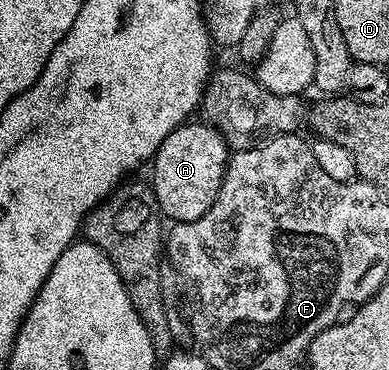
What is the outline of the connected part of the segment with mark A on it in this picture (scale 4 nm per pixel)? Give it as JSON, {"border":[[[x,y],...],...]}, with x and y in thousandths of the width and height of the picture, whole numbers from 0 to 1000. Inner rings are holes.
{"border":[[[486,324],[450,346],[404,416],[388,432],[393,527],[404,532],[404,562],[437,603],[512,595],[553,541],[578,484],[578,454],[594,424],[591,397],[563,354],[517,324]]]}

